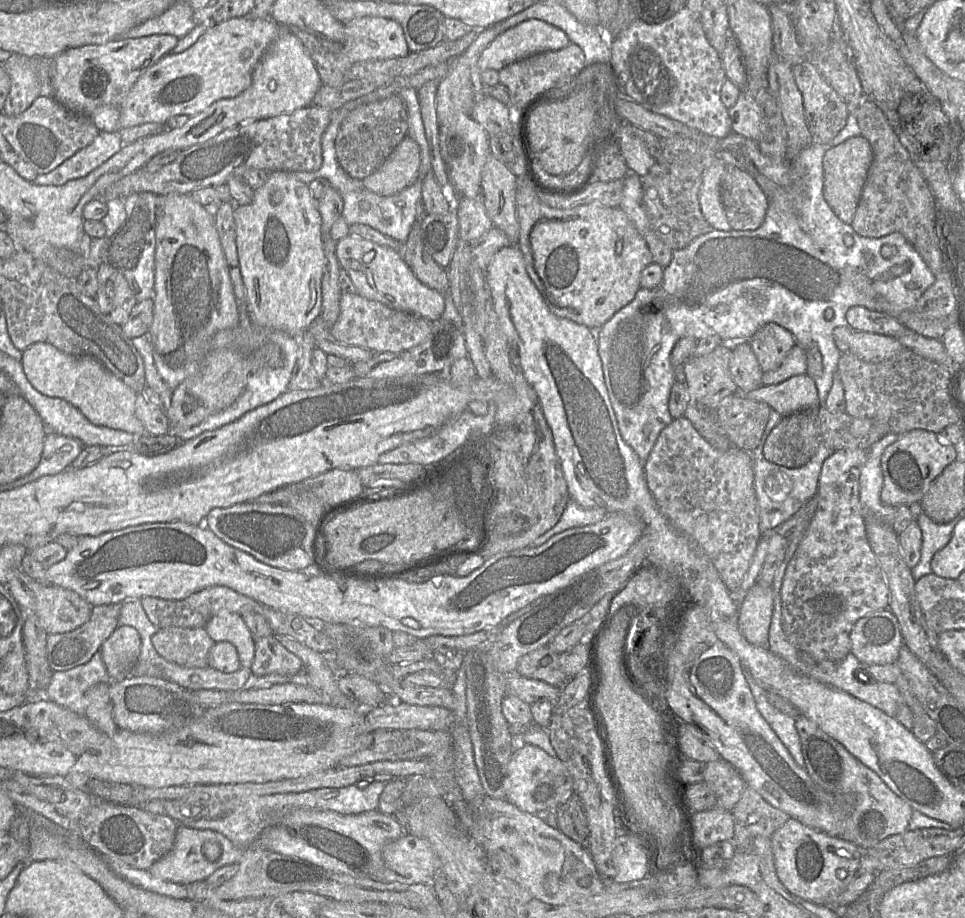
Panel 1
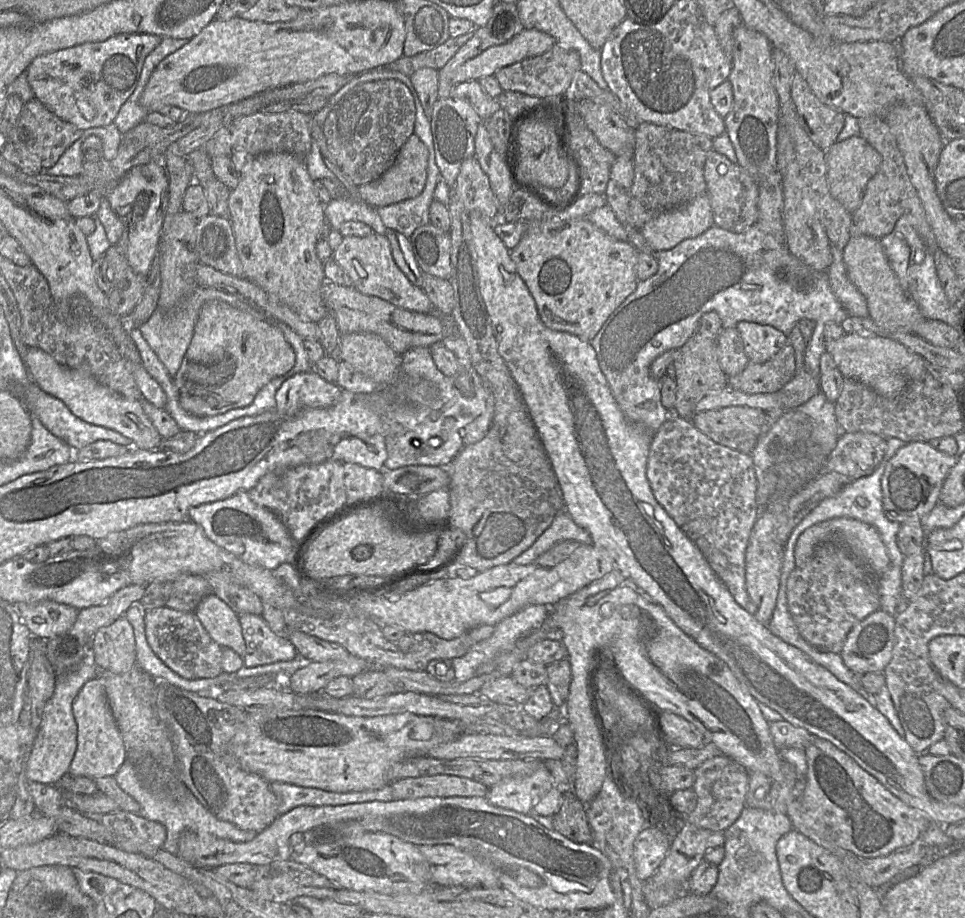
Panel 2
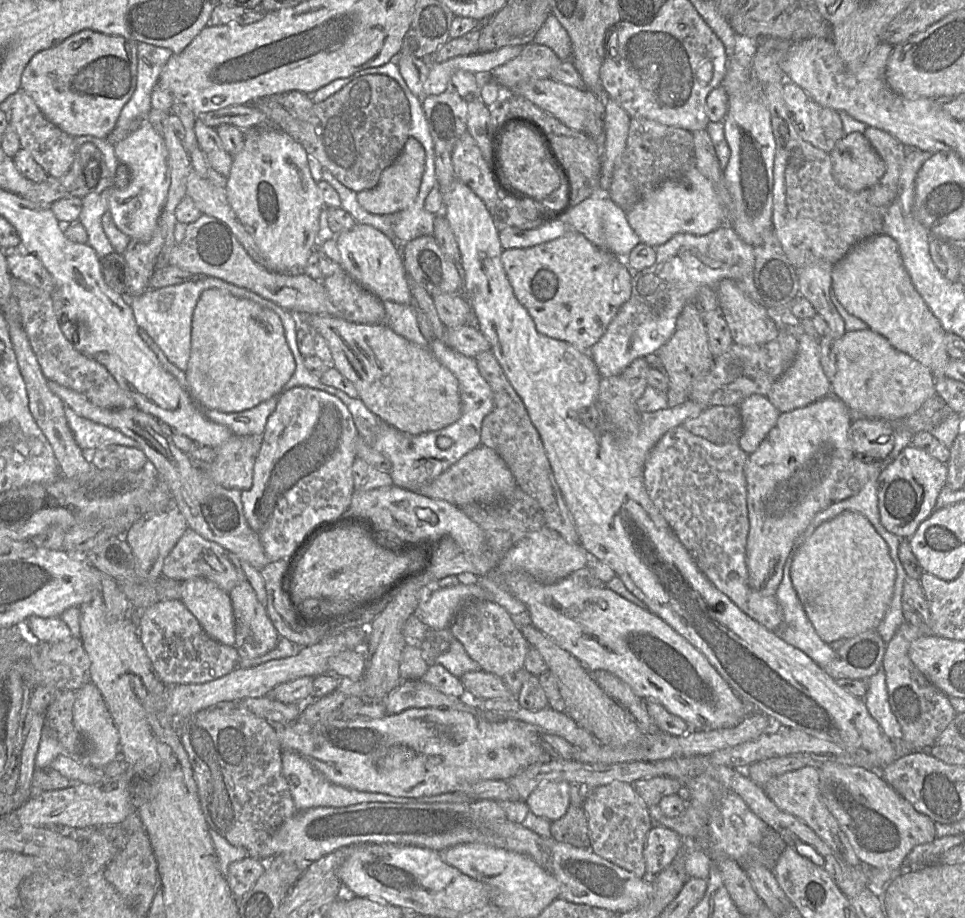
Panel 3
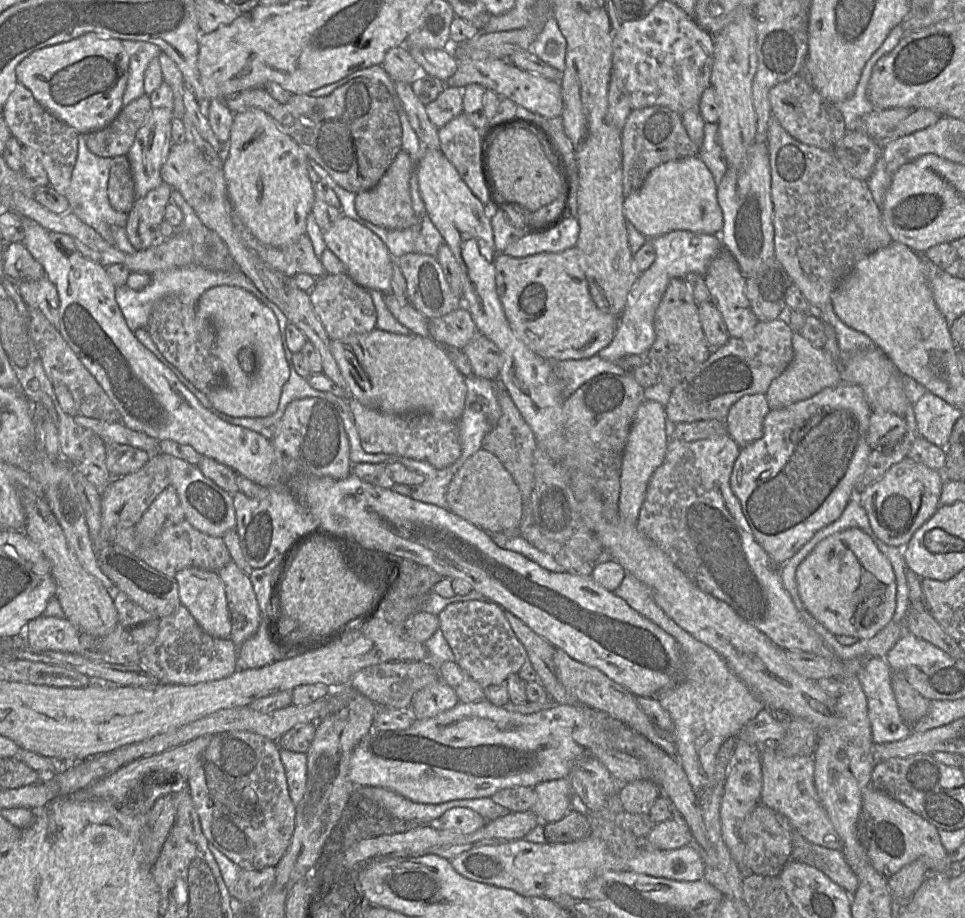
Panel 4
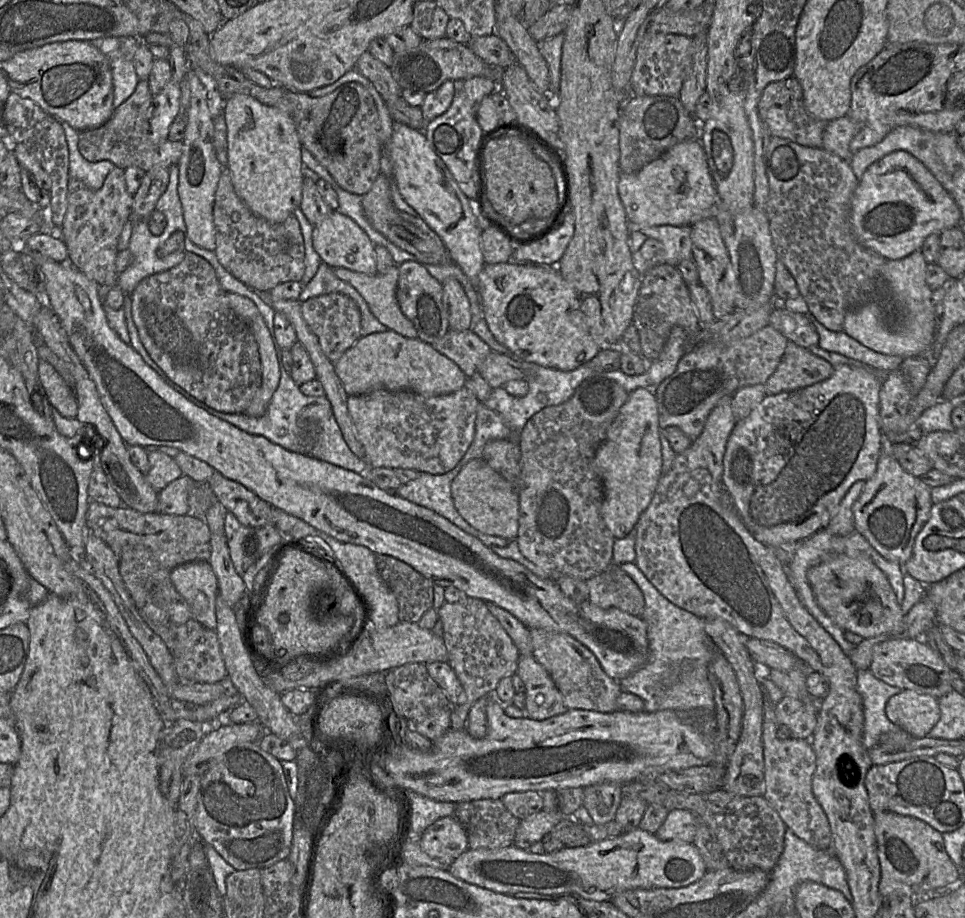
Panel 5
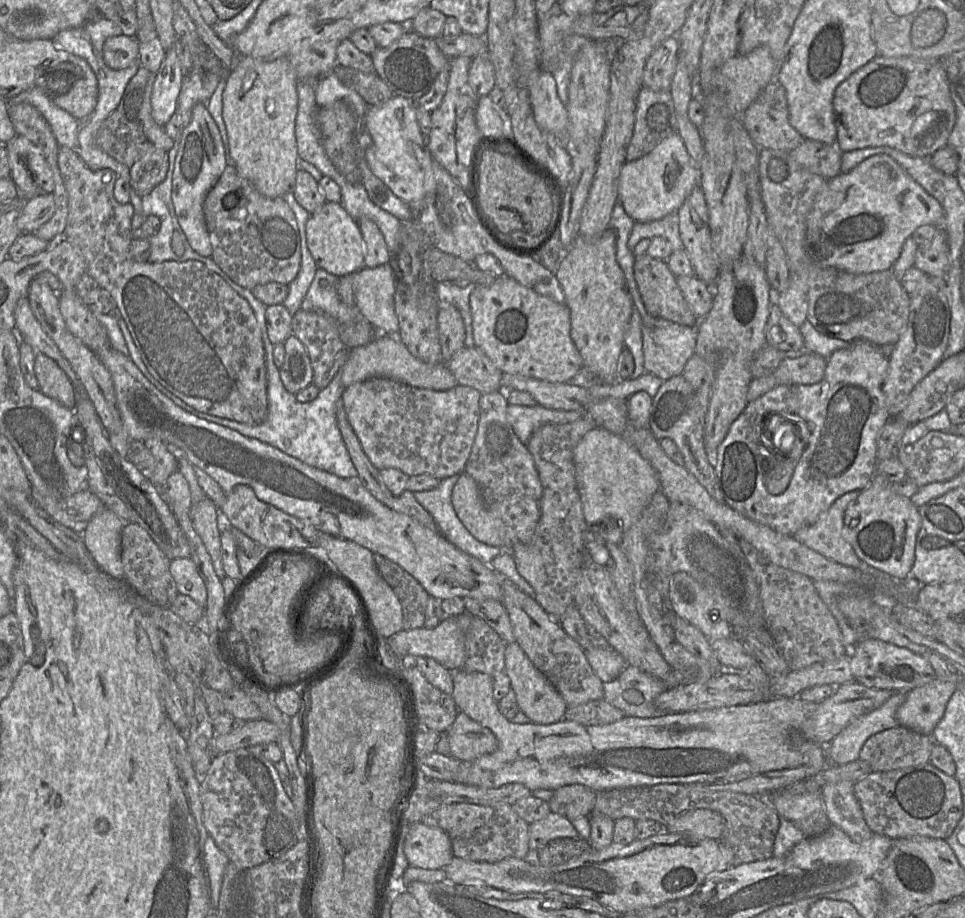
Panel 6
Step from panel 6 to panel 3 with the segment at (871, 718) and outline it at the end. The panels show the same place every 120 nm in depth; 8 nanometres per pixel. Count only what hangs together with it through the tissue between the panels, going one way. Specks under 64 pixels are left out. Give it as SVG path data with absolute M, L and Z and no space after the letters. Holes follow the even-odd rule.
M883 666L867 679L867 692L863 700L869 713L878 722L883 732L892 740L901 740L903 732L890 707Z

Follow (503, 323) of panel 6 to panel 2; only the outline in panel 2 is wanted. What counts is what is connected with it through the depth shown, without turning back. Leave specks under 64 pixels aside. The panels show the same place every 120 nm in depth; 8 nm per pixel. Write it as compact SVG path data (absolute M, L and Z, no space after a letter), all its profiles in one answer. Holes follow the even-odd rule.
M586 217L532 220L526 224L527 229L519 244L510 250L510 256L536 302L542 322L551 330L592 341L609 316L636 290L639 251L628 240L610 236Z

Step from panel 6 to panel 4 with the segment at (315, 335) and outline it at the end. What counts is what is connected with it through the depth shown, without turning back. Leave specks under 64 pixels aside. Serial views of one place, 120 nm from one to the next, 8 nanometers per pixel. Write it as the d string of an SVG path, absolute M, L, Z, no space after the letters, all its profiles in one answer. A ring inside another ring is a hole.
M328 274L317 280L310 300L330 340L370 332L376 326L377 313L368 290L359 286L347 274Z

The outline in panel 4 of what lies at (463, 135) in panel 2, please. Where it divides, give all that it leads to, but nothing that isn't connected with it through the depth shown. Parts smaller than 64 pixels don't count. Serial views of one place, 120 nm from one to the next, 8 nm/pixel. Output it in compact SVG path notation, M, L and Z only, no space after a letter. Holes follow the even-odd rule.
M445 86L438 97L425 106L432 124L441 128L463 112L463 88Z

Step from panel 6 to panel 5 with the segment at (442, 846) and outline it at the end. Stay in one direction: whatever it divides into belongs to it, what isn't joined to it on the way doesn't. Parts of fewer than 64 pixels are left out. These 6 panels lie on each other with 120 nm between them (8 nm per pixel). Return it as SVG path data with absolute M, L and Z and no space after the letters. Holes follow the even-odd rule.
M453 816L435 821L419 836L419 843L426 854L437 860L455 860L468 849L466 831Z

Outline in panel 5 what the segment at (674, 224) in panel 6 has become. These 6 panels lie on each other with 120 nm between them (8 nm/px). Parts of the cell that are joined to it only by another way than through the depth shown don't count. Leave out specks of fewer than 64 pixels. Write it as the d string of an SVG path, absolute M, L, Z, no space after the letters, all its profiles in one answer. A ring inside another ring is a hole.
M651 226L643 227L640 231L662 243L663 248L656 257L656 263L676 267L683 260L693 260L690 226Z

